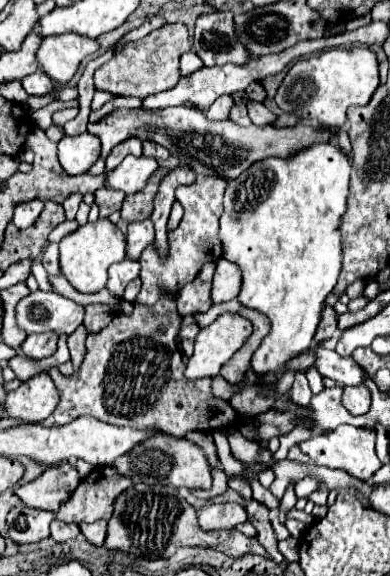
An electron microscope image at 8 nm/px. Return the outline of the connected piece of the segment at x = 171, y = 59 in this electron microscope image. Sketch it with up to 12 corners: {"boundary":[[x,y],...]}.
{"boundary":[[166,24],[94,74],[98,90],[146,98],[180,79],[184,24]]}

